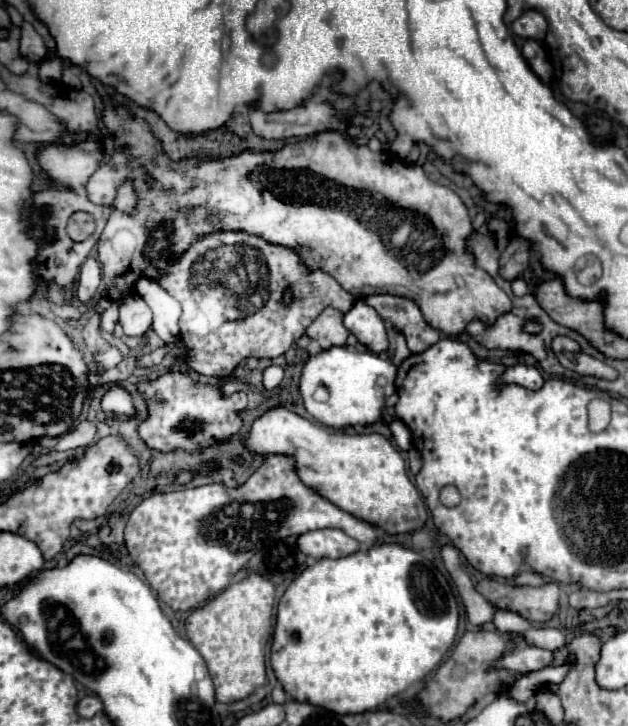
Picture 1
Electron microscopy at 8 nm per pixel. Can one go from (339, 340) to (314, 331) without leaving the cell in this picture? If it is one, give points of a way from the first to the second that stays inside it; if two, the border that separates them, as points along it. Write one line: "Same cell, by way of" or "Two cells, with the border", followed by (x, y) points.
Same cell, by way of (332, 331), (320, 328)

